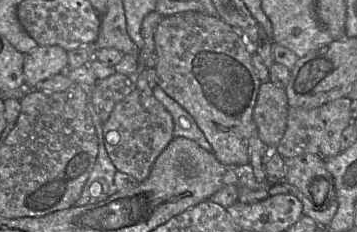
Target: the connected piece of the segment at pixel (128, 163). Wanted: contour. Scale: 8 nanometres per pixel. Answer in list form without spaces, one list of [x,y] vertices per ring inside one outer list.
[[[137,88],[115,105],[109,118],[102,123],[102,129],[105,148],[117,171],[132,176],[137,182],[149,176],[155,160],[174,138],[171,114],[153,95],[149,96]]]

